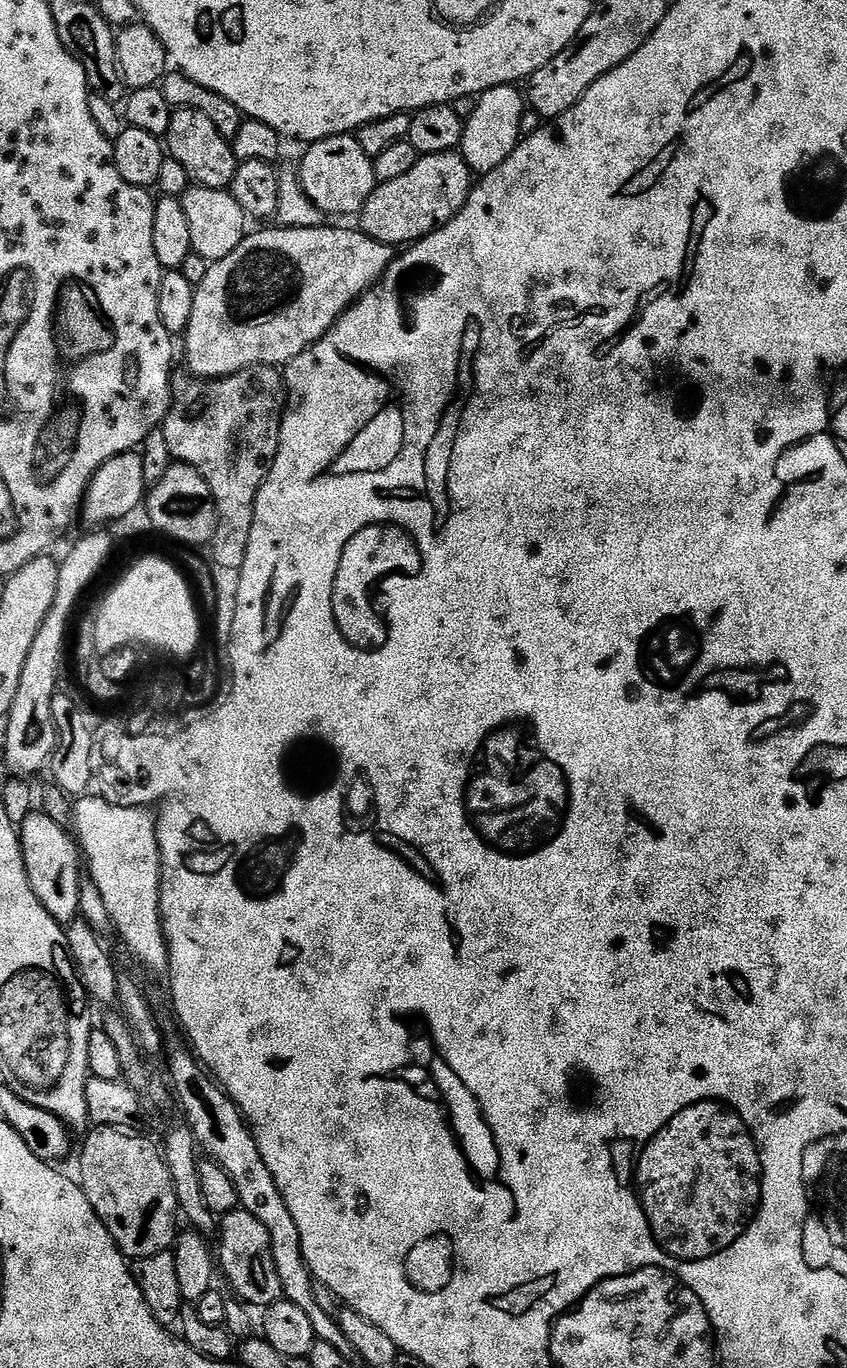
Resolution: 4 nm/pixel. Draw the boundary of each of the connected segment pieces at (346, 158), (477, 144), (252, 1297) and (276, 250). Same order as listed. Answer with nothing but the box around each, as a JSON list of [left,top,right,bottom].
[[298,134,378,217],[459,84,526,174],[218,1210,284,1310],[183,226,394,380]]

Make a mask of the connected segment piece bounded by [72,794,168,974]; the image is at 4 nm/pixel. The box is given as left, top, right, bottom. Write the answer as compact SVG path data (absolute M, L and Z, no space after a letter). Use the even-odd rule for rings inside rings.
M85 794L72 804L72 820L78 842L86 859L86 872L94 878L94 886L98 886L102 894L102 902L106 902L106 910L110 910L115 931L120 931L124 944L152 972L168 971L168 940L164 937L164 924L160 920L160 843L156 833L157 817L148 813L144 806L131 808L118 806L104 799L103 795Z

